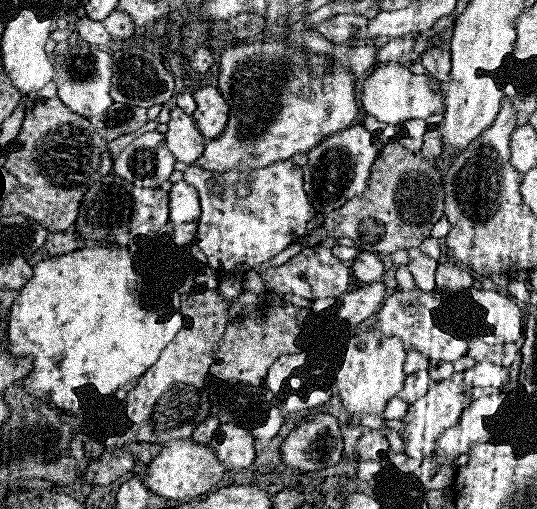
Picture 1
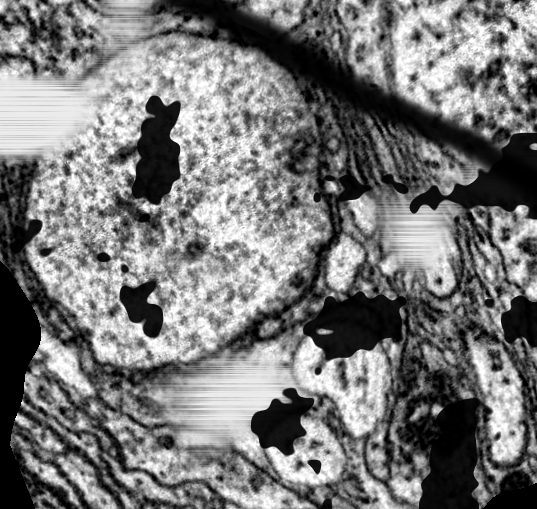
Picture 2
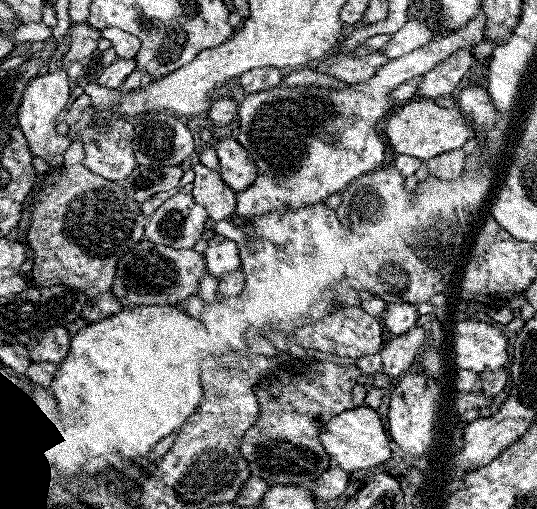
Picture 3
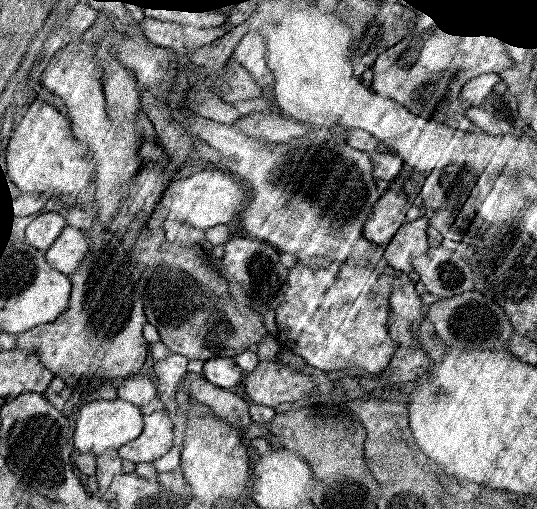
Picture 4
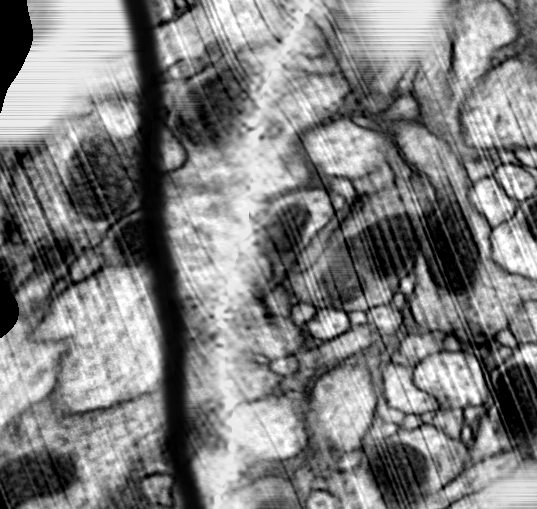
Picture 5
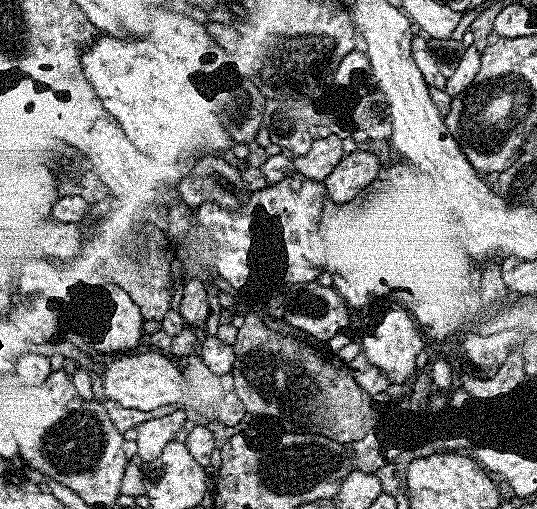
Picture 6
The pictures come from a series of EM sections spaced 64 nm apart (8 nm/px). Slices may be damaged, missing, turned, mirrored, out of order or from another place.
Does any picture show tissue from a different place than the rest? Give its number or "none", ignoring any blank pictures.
2

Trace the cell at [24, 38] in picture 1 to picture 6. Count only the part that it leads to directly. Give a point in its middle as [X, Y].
[439, 21]

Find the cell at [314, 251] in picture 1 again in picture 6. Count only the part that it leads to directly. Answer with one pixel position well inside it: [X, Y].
[194, 309]

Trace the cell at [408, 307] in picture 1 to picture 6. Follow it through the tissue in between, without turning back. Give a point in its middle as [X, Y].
[152, 435]

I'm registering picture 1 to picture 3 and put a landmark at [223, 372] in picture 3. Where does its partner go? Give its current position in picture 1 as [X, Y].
[199, 305]

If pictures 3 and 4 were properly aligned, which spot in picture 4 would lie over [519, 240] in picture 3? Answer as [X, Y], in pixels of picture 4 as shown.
[51, 322]

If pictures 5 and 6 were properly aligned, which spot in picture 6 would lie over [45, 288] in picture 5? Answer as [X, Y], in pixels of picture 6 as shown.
[194, 0]

